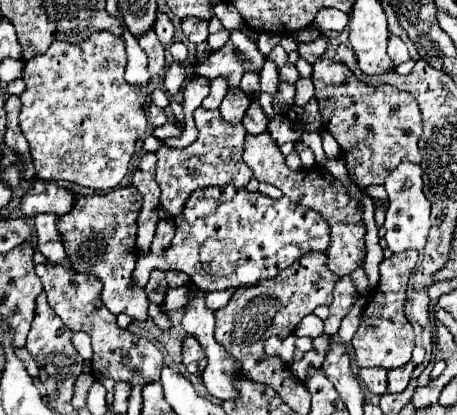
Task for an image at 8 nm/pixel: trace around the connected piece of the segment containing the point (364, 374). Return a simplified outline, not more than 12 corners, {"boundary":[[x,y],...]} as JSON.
{"boundary":[[359,368],[357,378],[373,394],[385,394],[385,368]]}

